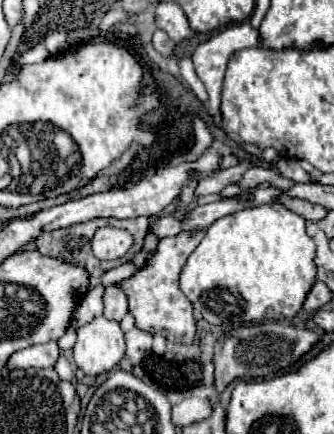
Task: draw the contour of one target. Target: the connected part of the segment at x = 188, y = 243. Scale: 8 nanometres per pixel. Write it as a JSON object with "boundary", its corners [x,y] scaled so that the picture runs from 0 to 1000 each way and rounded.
{"boundary":[[[539,535],[533,544],[491,548],[473,558],[467,585],[443,599],[443,613],[419,627],[407,627],[395,641],[377,641],[359,650],[359,664],[383,677],[383,714],[407,733],[407,751],[437,765],[491,765],[503,783],[527,783],[545,793],[569,793],[587,765],[581,728],[575,728],[575,700],[545,677],[533,659],[539,627],[563,599],[563,590],[581,581],[581,571],[599,562],[611,535],[569,544],[557,535]]]}

